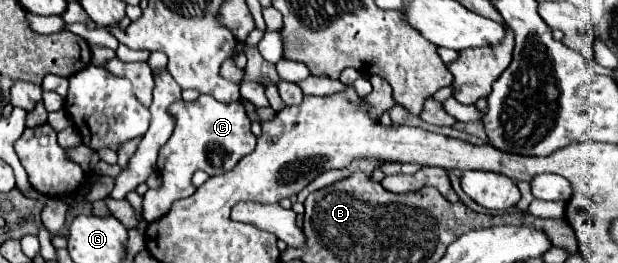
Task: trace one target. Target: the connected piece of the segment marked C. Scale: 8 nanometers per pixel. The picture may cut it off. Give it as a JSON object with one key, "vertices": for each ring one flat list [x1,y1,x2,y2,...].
{"vertices":[[202,96,196,102,176,102,176,106,172,106,172,114,176,114,176,128,158,158,162,186,144,194,144,216,148,222,162,218,170,210,172,202,194,192,190,178,196,170,204,170,210,176,224,174,256,148,256,136,250,130,250,118,242,102,222,104,212,96]]}

